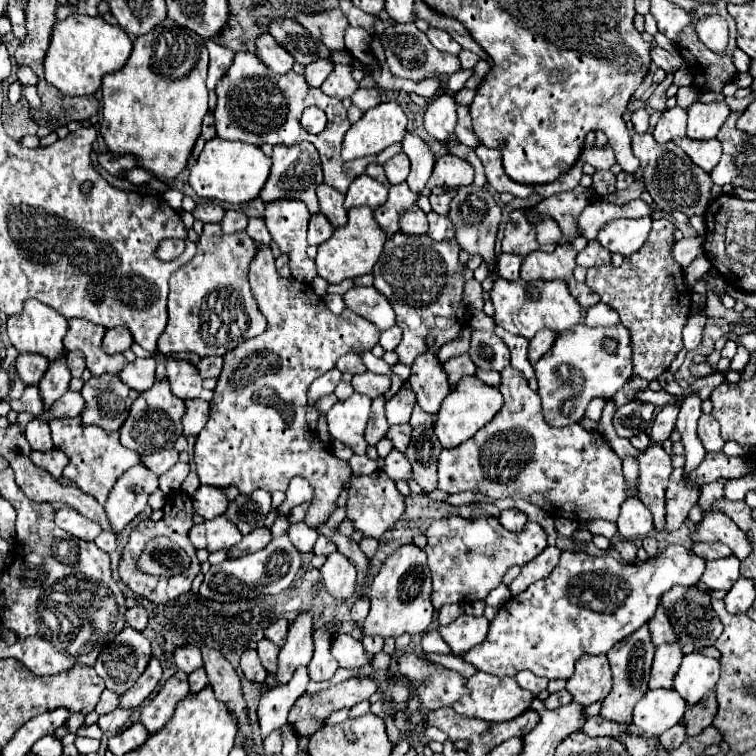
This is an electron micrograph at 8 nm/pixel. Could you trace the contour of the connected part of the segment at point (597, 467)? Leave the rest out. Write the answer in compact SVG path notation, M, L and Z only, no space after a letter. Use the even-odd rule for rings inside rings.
M506 367L500 375L500 393L504 395L502 409L472 439L460 443L460 447L442 451L438 459L438 489L448 493L476 491L494 499L524 499L552 517L566 517L572 521L616 521L628 491L622 475L622 461L608 441L598 431L586 431L580 423L572 423L568 427L548 427L542 415L540 397L528 387L528 381L520 375L520 371Z

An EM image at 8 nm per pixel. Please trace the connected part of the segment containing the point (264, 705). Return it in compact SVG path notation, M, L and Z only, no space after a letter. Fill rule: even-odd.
M306 667L296 669L294 677L282 685L282 687L270 687L258 705L258 725L262 737L268 737L272 731L284 727L288 723L288 711L294 705L294 701L306 691L310 677L306 673Z

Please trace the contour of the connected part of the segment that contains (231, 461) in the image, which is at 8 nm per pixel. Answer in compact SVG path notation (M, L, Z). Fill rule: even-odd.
M256 243L256 257L250 263L250 285L260 311L266 315L268 329L262 335L240 343L240 347L232 351L236 361L234 365L230 365L230 351L228 355L224 355L224 369L218 377L214 399L210 403L210 419L206 427L200 431L194 445L196 473L200 477L200 483L204 485L228 487L234 483L244 495L250 495L254 489L266 489L270 493L276 489L286 491L290 479L300 475L310 481L316 493L312 499L312 507L304 517L304 523L316 527L318 523L328 519L328 515L334 511L334 501L340 495L342 485L350 479L352 469L348 461L342 461L332 453L330 443L322 443L318 433L314 433L306 425L306 417L304 417L308 405L306 391L316 377L336 367L338 357L346 355L348 351L372 349L378 343L380 331L364 317L356 315L354 311L348 311L348 307L344 307L340 315L334 315L326 307L326 303L314 295L308 283L300 283L292 277L280 277L274 265L272 249L268 245ZM254 357L272 357L272 359L268 367L262 367L258 365L258 361L254 361Z

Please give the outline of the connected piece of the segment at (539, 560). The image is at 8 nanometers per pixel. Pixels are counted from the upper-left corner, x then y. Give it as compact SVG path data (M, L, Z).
M548 545L540 555L536 555L530 563L526 563L526 565L522 567L522 573L520 573L520 575L512 581L512 585L510 585L512 595L522 593L522 591L524 591L528 585L532 585L534 581L546 577L546 575L558 565L560 553L562 553L562 551L560 551L558 547Z

